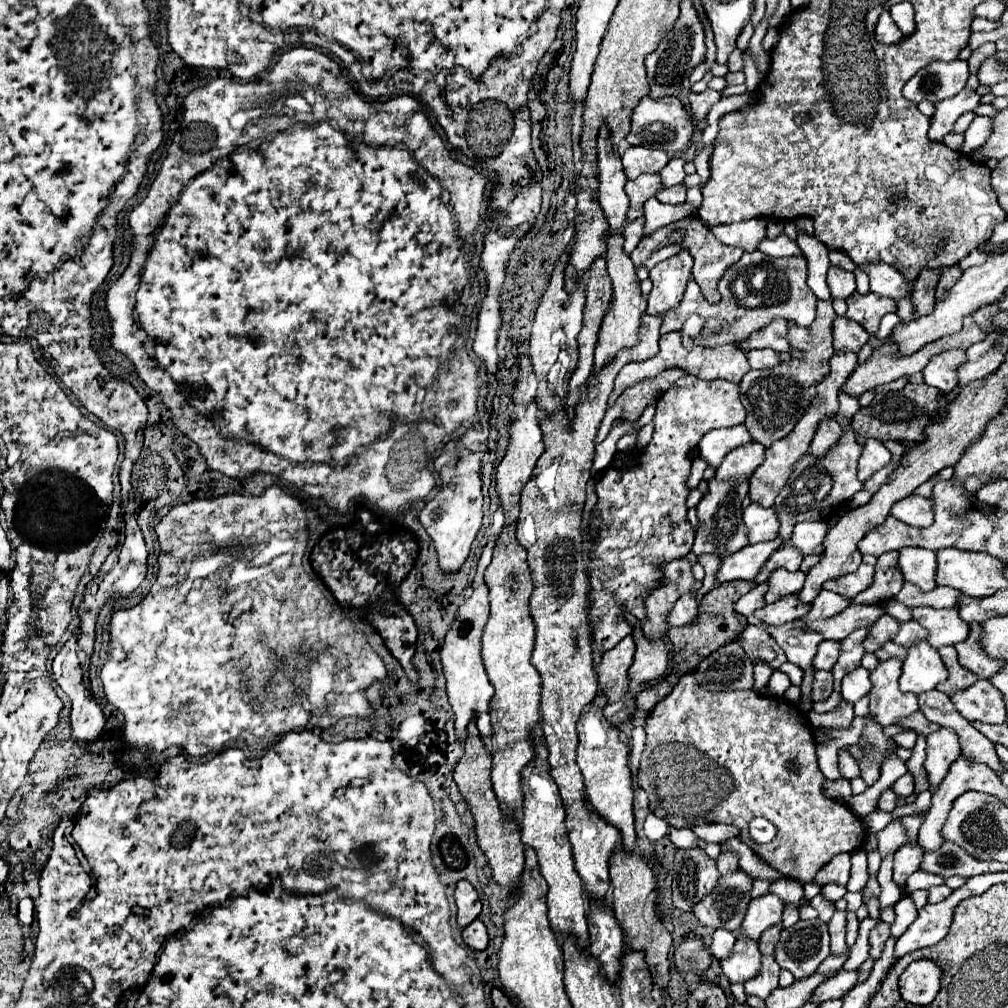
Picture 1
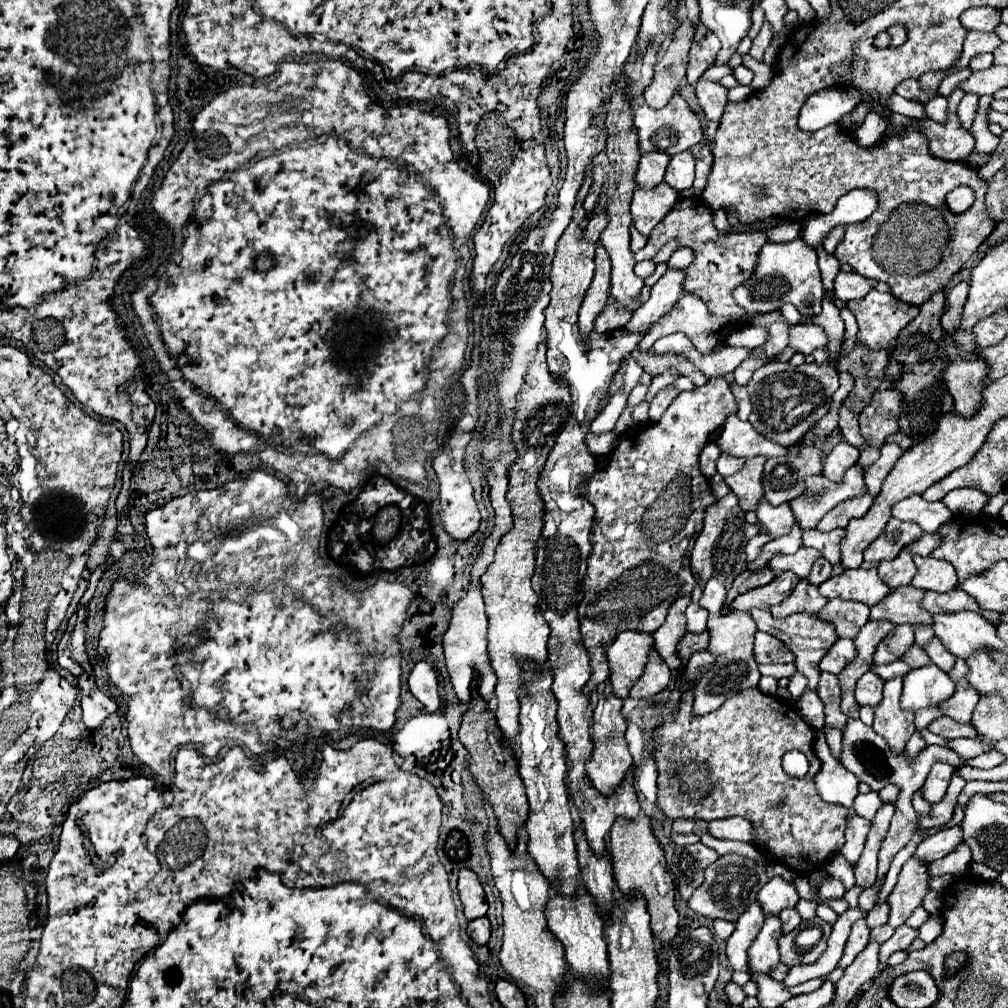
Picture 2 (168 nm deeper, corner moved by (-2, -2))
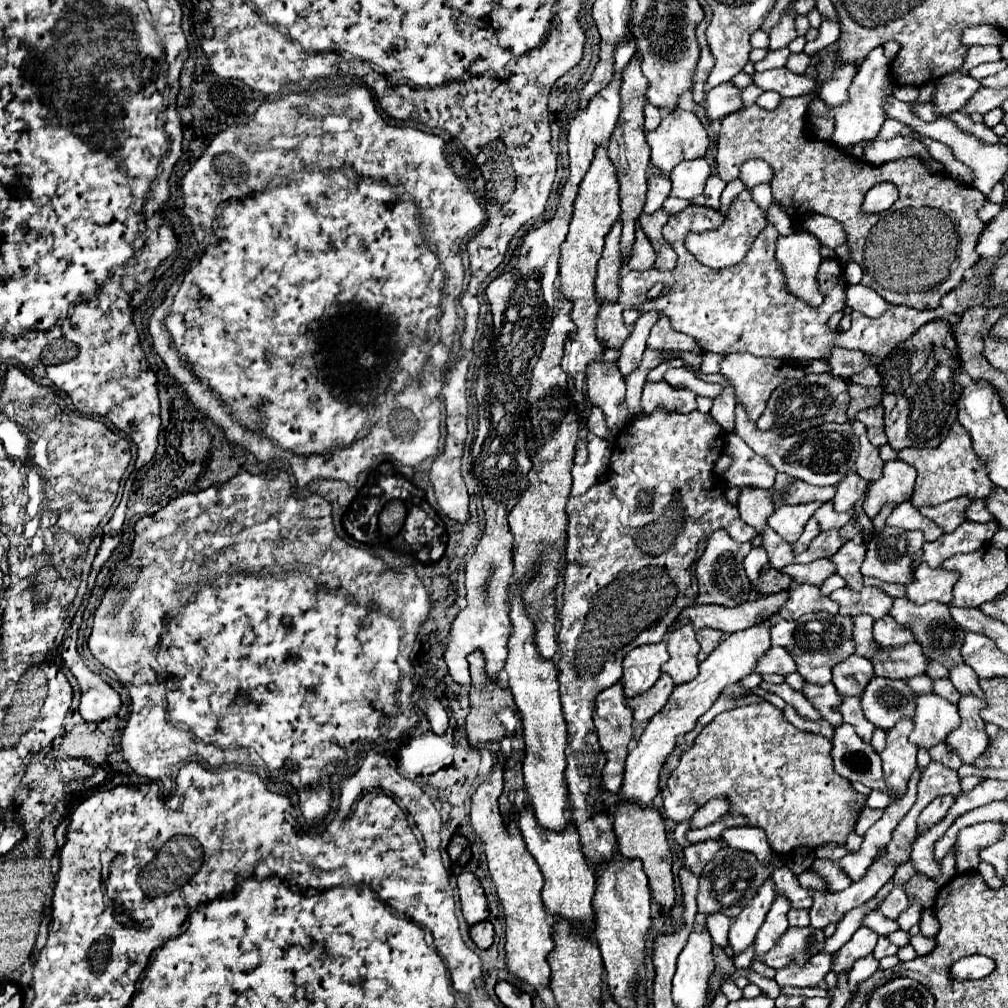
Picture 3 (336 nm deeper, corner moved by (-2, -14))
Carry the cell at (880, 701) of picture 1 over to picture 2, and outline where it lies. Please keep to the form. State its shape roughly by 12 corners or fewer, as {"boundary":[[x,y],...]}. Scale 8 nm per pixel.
{"boundary":[[902,677],[888,679],[872,729],[890,751],[904,753],[916,731],[900,707]]}

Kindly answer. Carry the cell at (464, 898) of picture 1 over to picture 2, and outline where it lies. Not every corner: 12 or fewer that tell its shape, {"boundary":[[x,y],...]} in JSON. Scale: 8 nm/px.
{"boundary":[[460,869],[458,891],[468,921],[484,917],[488,903],[480,879]]}

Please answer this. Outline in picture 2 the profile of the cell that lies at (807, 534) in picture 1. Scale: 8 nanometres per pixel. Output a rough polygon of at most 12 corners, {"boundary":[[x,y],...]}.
{"boundary":[[806,529],[804,547],[818,549],[824,559],[840,567],[844,529],[822,533]]}

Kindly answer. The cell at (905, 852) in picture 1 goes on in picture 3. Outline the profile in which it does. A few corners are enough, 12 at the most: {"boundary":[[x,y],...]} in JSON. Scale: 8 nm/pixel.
{"boundary":[[1002,823],[964,827],[954,845],[958,873],[976,871],[978,851],[1000,839]]}

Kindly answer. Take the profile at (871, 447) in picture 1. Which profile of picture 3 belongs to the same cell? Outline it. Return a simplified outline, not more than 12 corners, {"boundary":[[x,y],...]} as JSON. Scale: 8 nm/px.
{"boundary":[[888,461],[868,487],[864,513],[872,519],[882,505],[908,501],[914,467]]}

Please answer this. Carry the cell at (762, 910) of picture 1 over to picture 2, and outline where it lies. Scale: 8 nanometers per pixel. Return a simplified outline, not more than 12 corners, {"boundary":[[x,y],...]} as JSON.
{"boundary":[[774,877],[760,889],[764,913],[794,907],[800,897],[794,883]]}

